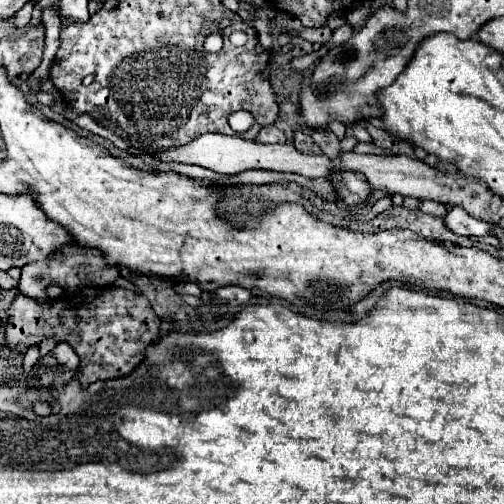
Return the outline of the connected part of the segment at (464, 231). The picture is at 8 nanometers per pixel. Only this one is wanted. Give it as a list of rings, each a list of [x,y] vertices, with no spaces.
[[[454,206],[446,216],[444,216],[444,226],[458,234],[458,236],[488,236],[492,226],[484,220],[472,218],[464,208]]]

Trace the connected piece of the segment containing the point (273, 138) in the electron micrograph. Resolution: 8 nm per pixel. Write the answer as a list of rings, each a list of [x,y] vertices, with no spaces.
[[[266,126],[266,128],[258,134],[256,140],[262,142],[262,144],[266,144],[266,142],[286,142],[284,134],[282,134],[276,126]]]

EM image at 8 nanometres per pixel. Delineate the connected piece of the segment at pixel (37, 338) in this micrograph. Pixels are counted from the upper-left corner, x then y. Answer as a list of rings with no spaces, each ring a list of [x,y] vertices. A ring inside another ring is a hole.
[[[80,288],[76,292],[64,292],[46,304],[18,294],[8,310],[6,346],[24,356],[30,346],[38,346],[44,338],[70,344],[80,356],[78,380],[86,388],[96,380],[128,376],[144,360],[146,348],[158,340],[160,330],[162,320],[154,314],[148,298],[124,288]]]

